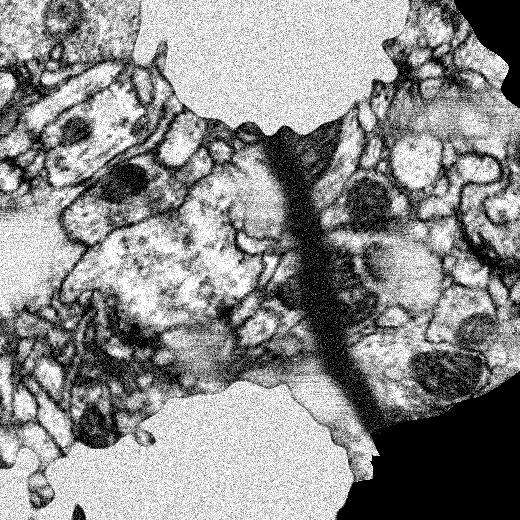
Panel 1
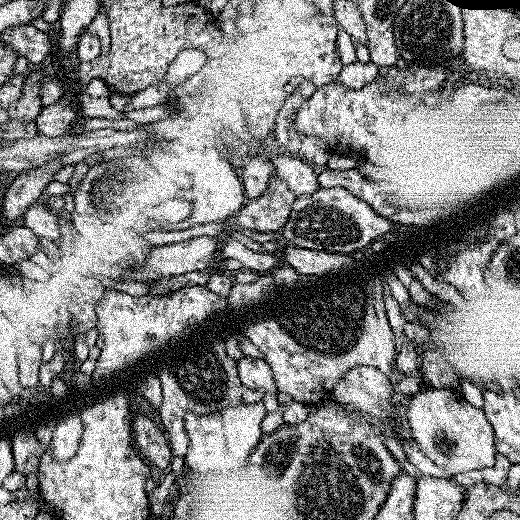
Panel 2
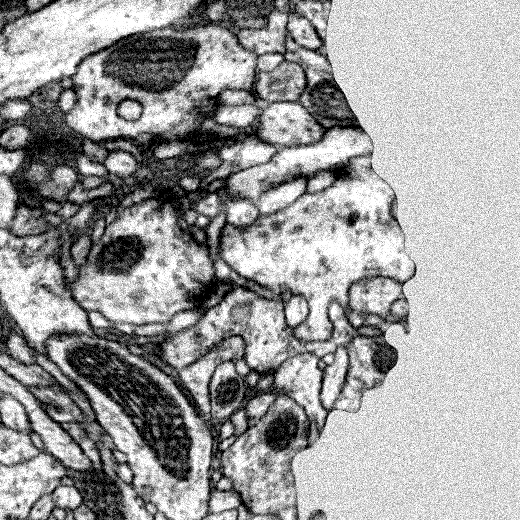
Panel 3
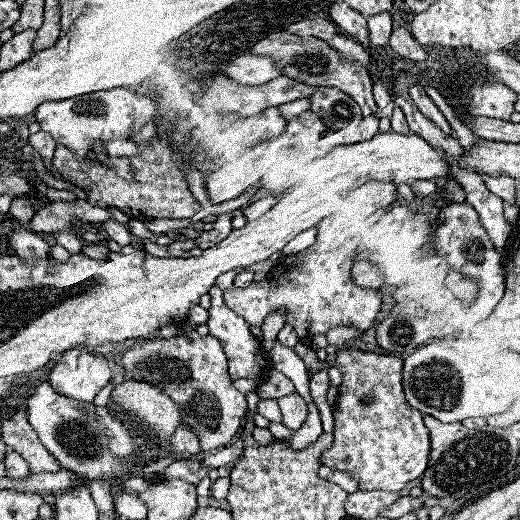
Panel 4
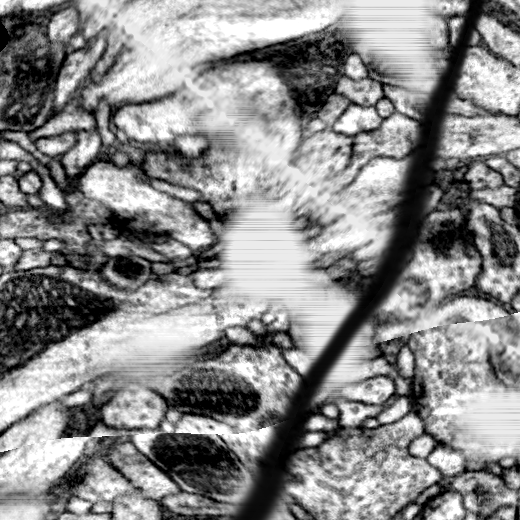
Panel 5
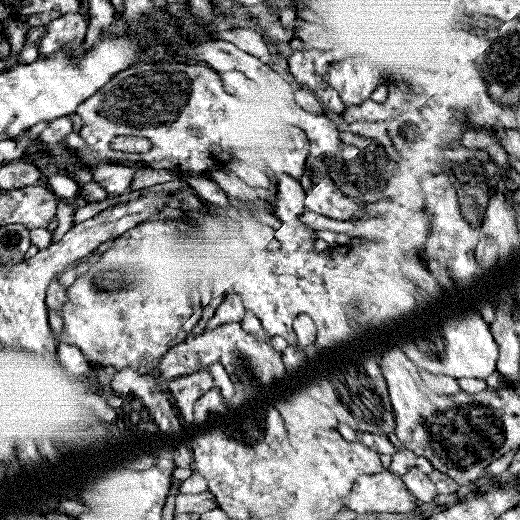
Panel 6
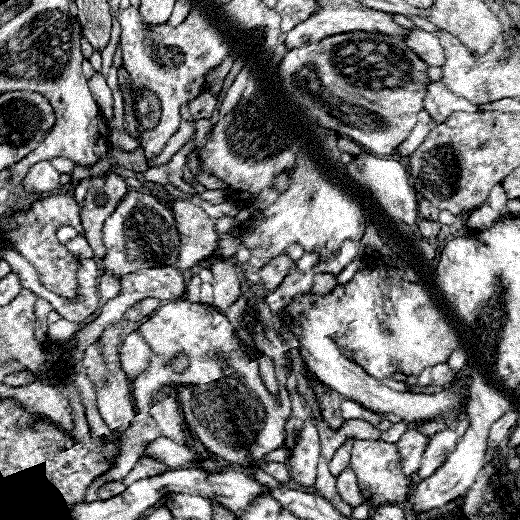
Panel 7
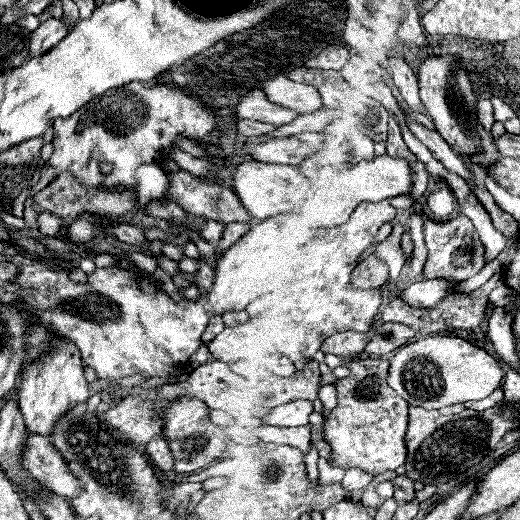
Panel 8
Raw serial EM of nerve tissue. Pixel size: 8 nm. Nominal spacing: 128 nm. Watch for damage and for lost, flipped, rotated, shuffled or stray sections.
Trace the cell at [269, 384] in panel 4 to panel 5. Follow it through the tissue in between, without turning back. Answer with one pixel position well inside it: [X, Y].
[265, 399]

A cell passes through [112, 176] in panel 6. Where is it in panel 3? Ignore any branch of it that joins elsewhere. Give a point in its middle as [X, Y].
[122, 164]

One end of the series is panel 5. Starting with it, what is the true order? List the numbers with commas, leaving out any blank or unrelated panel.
5, 4, 8, 3, 6, 7, 2, 1

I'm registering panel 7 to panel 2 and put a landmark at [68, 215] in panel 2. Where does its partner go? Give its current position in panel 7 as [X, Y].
[274, 451]

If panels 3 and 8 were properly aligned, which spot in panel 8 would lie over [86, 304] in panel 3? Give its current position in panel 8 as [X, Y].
[85, 348]

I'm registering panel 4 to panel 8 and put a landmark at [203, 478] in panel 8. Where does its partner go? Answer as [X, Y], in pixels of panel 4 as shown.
[222, 456]

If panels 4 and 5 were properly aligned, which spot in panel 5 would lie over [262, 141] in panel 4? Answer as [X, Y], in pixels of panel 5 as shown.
[370, 127]

